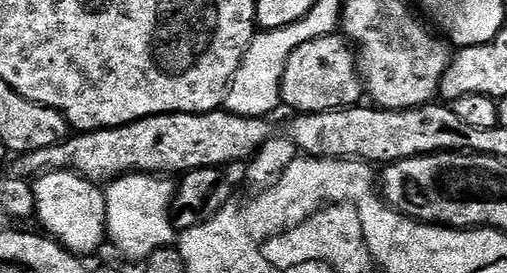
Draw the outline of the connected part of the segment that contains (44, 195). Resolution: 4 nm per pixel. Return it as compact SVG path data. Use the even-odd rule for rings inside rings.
M52 170L38 175L32 182L36 196L36 222L54 241L71 254L87 256L108 238L106 229L106 195L97 182L90 182L73 170Z

